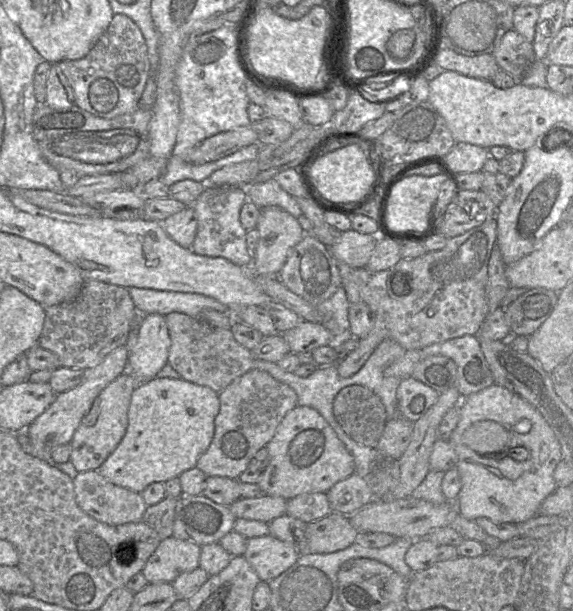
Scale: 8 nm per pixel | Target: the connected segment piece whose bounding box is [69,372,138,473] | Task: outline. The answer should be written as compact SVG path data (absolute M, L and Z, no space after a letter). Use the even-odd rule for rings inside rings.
M125 372L108 384L96 397L70 442L69 461L78 473L97 470L118 446L127 429L128 408L137 386L136 378L130 372Z

